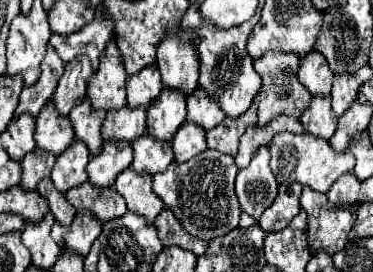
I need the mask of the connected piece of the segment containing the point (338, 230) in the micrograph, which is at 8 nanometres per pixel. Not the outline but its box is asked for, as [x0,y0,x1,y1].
[300,189,356,255]

